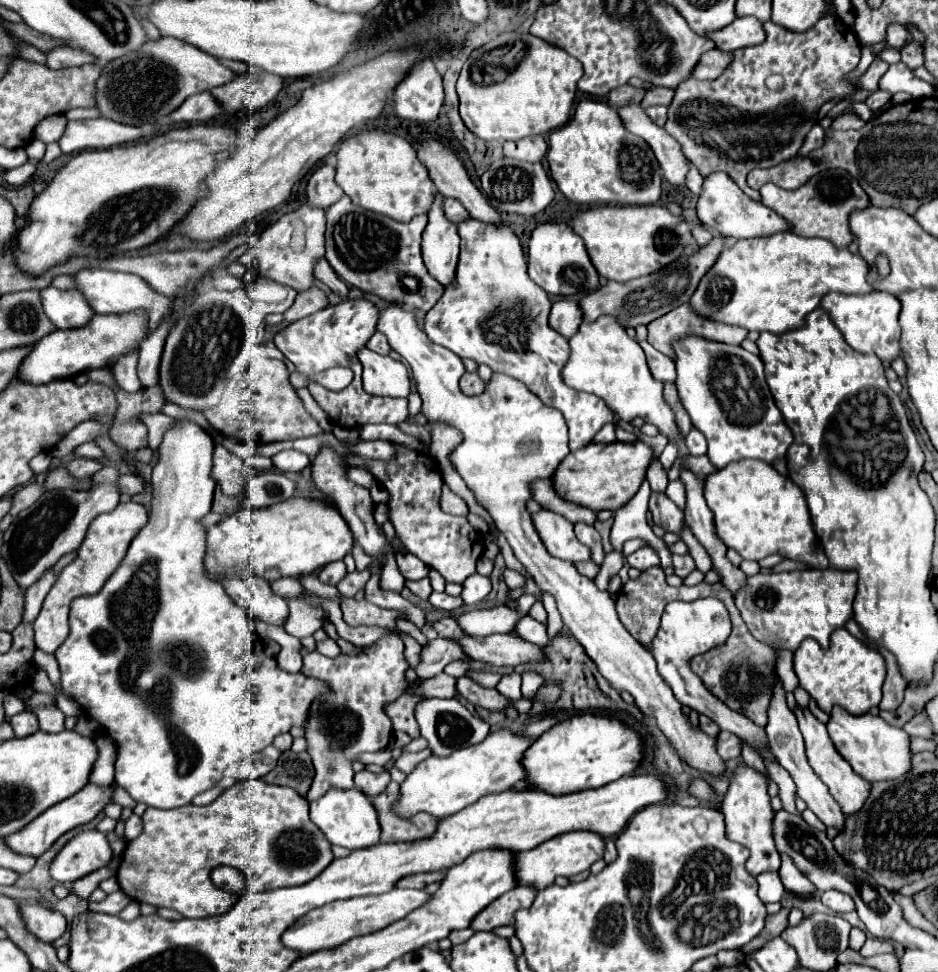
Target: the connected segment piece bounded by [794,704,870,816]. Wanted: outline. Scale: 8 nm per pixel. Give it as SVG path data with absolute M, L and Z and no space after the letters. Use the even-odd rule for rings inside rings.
M796 704L794 708L794 714L798 718L798 726L800 726L800 732L804 736L804 744L806 744L806 756L808 756L808 764L812 764L812 770L816 772L816 776L820 776L820 780L828 786L830 794L834 796L834 800L842 806L842 812L848 816L848 814L854 814L862 808L864 800L868 798L868 790L870 790L870 782L864 780L862 776L858 776L850 764L836 752L828 732L826 732L826 726L808 710L808 708L800 708Z

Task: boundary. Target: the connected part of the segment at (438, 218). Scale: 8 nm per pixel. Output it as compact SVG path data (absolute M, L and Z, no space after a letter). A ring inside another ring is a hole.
M436 192L432 208L428 210L428 226L422 234L422 256L428 272L446 286L454 278L460 236L456 224L444 216L440 204L444 204L444 196L438 196Z

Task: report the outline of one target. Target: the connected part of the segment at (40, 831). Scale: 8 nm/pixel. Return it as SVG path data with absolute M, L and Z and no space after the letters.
M86 784L80 792L76 792L76 796L70 796L68 800L62 800L60 804L56 804L56 808L48 808L48 812L42 812L32 824L28 824L28 828L22 828L20 832L14 832L12 836L6 836L4 842L16 854L42 856L42 852L46 852L64 832L68 832L76 826L82 826L82 824L90 822L92 818L96 818L96 814L102 812L104 806L110 802L110 794L112 794L110 788L98 788L94 784Z

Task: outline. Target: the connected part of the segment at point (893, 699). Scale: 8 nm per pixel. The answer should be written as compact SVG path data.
M876 648L884 660L886 660L886 668L888 668L888 676L884 682L884 696L880 702L880 710L896 710L902 700L904 700L904 690L906 690L906 680L896 664L896 658L890 652L884 652L884 648Z

